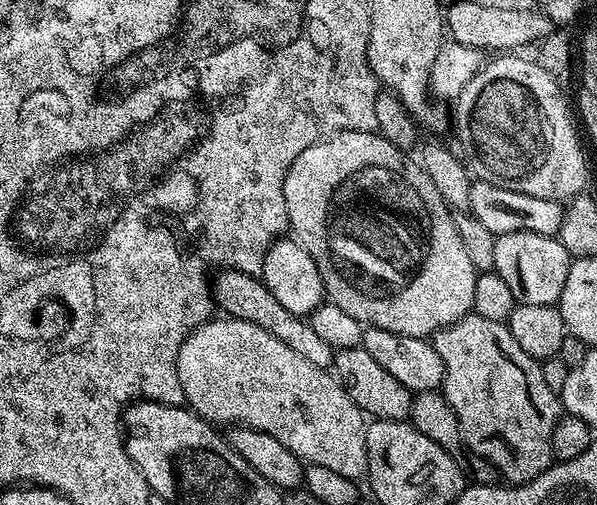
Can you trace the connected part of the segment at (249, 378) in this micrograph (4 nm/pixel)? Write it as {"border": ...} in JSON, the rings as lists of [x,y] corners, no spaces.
{"border":[[[210,318],[208,323],[196,327],[179,349],[177,372],[186,404],[214,425],[240,425],[271,433],[271,437],[287,445],[302,463],[324,465],[343,477],[360,480],[369,469],[365,444],[367,419],[336,378],[326,368],[311,365],[311,361],[299,357],[299,353],[283,345],[283,341],[271,337],[267,329],[259,329],[259,325],[242,319],[217,318]]]}

